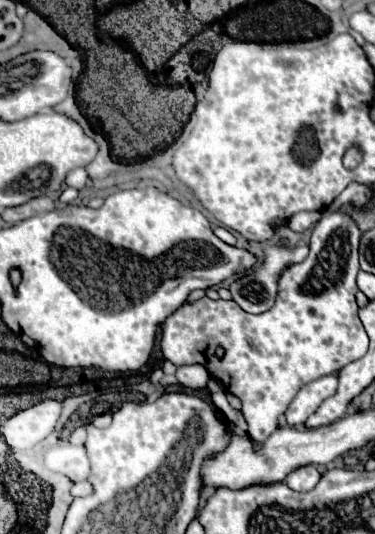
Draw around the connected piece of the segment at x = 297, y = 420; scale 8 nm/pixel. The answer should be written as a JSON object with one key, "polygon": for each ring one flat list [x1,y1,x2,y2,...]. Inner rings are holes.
{"polygon":[[326,375,326,377,320,377,312,383,304,385,304,389,298,391,298,395,294,397,294,401,290,403,290,407,284,415,286,425,290,425,290,427,304,425,306,419,320,407,320,403,336,391,336,385,338,385,336,375]]}

